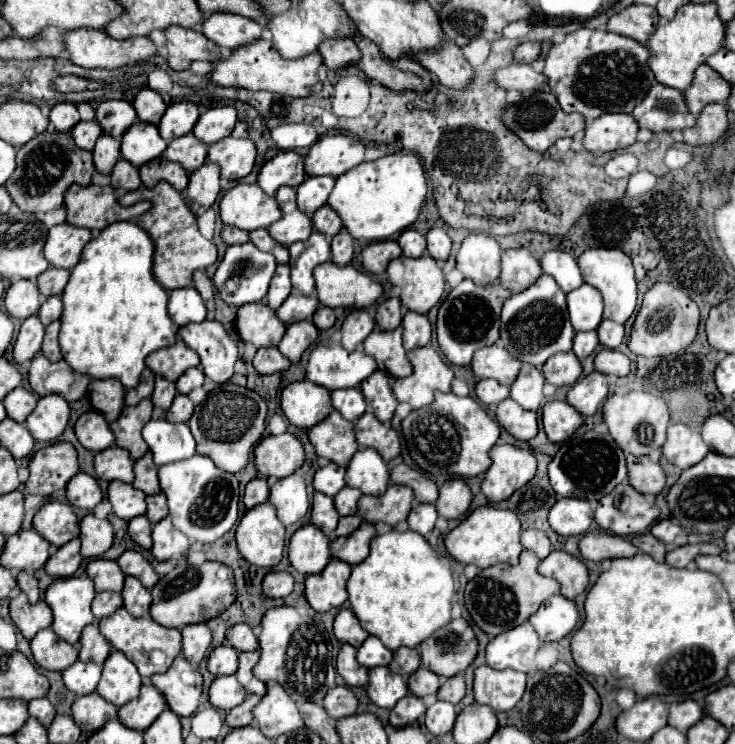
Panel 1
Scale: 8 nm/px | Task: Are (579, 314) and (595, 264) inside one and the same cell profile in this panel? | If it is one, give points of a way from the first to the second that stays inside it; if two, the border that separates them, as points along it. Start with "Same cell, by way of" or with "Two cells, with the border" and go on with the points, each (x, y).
Two cells, with the border (583, 283), (590, 284), (590, 286), (597, 288), (602, 293), (602, 298), (604, 301), (604, 311)

